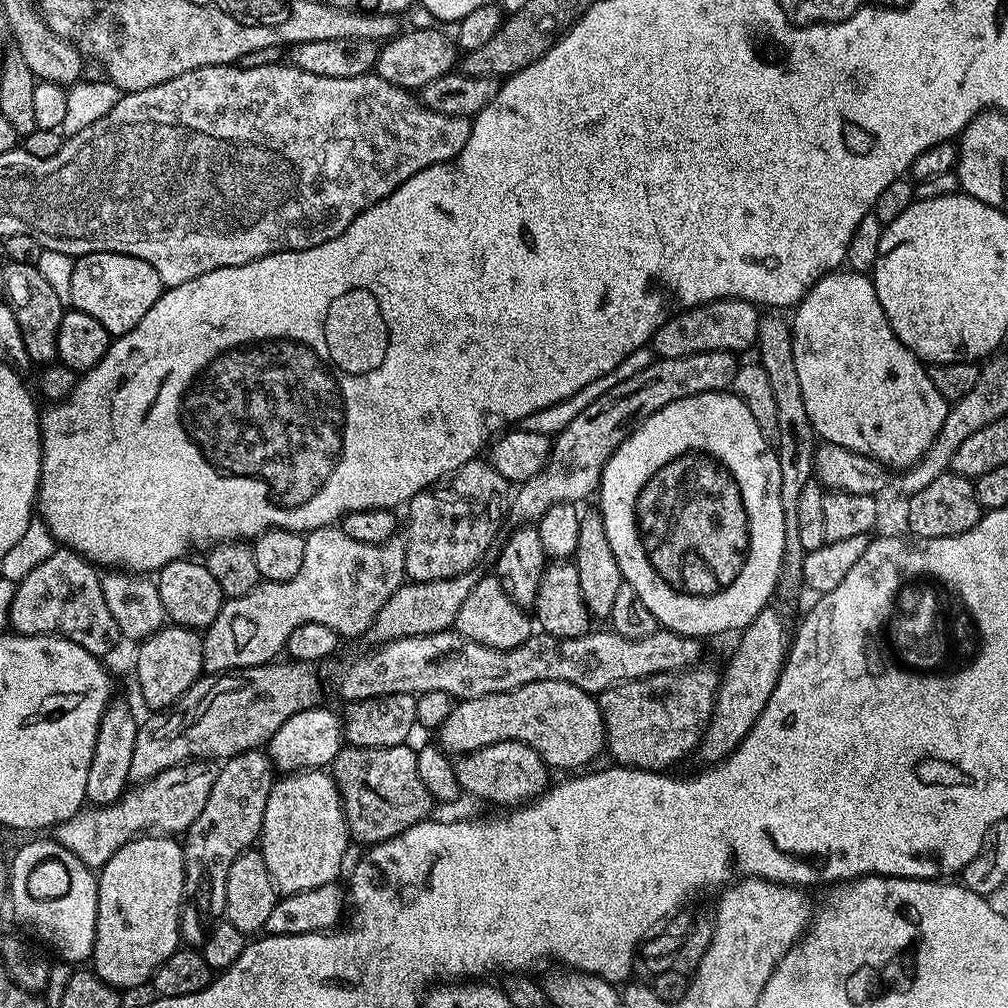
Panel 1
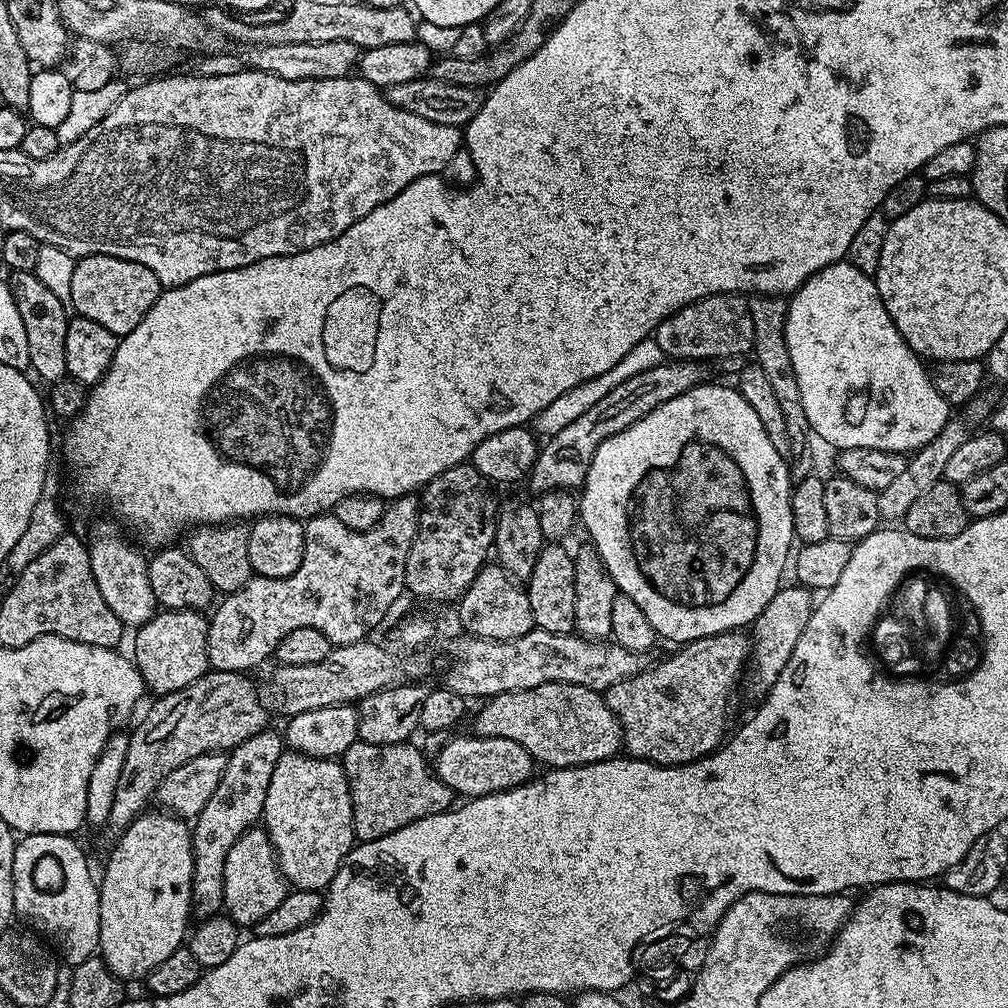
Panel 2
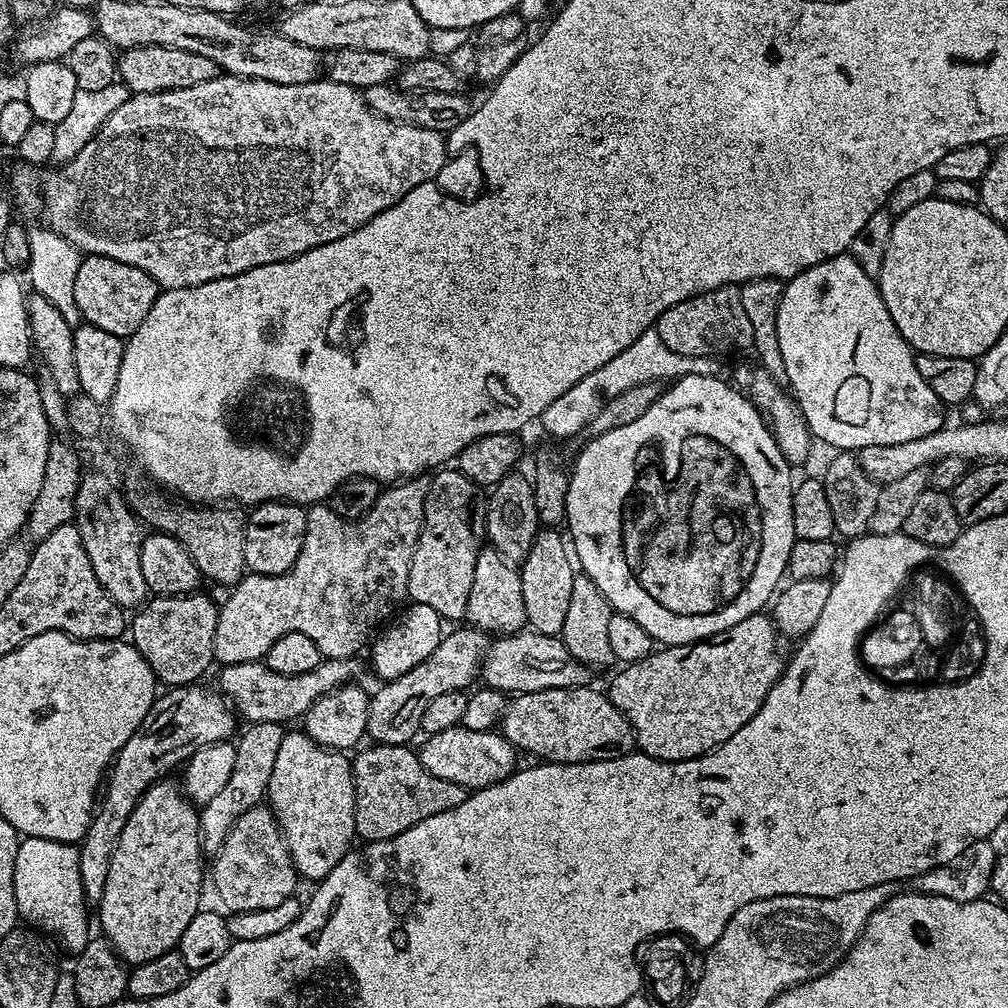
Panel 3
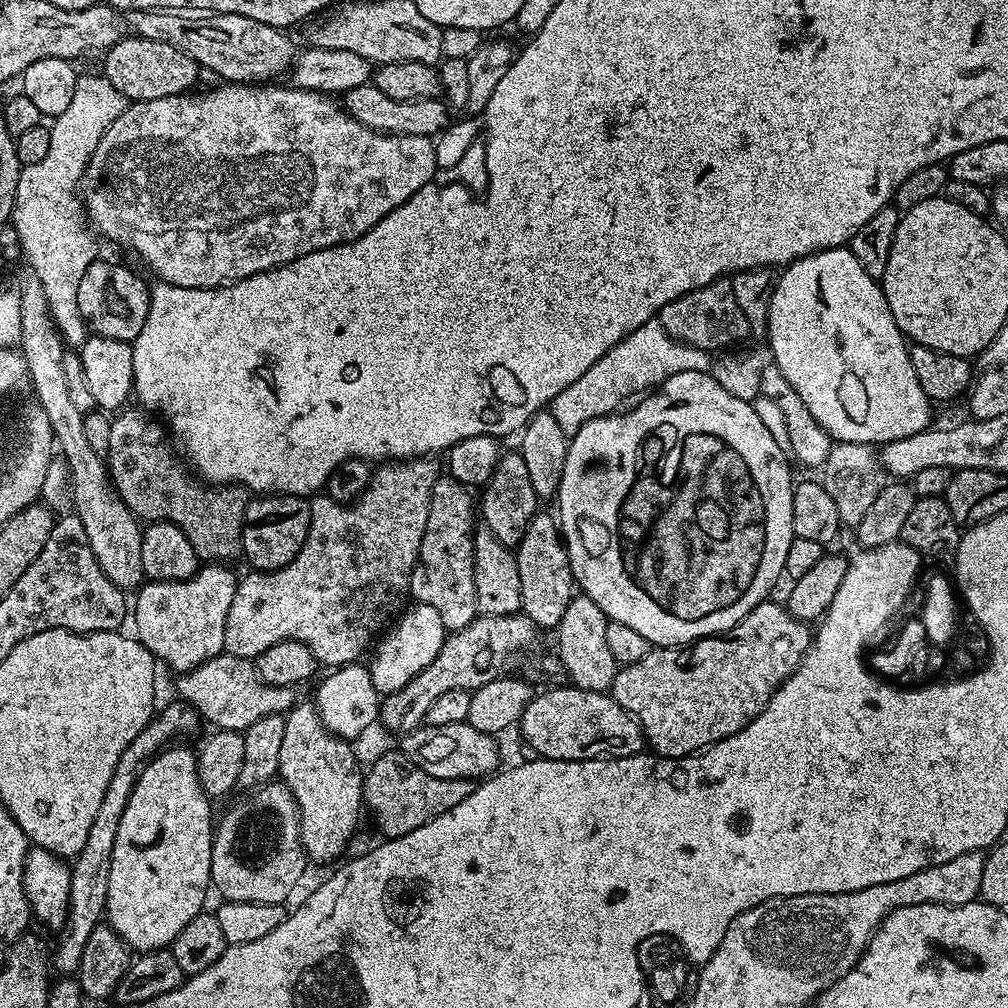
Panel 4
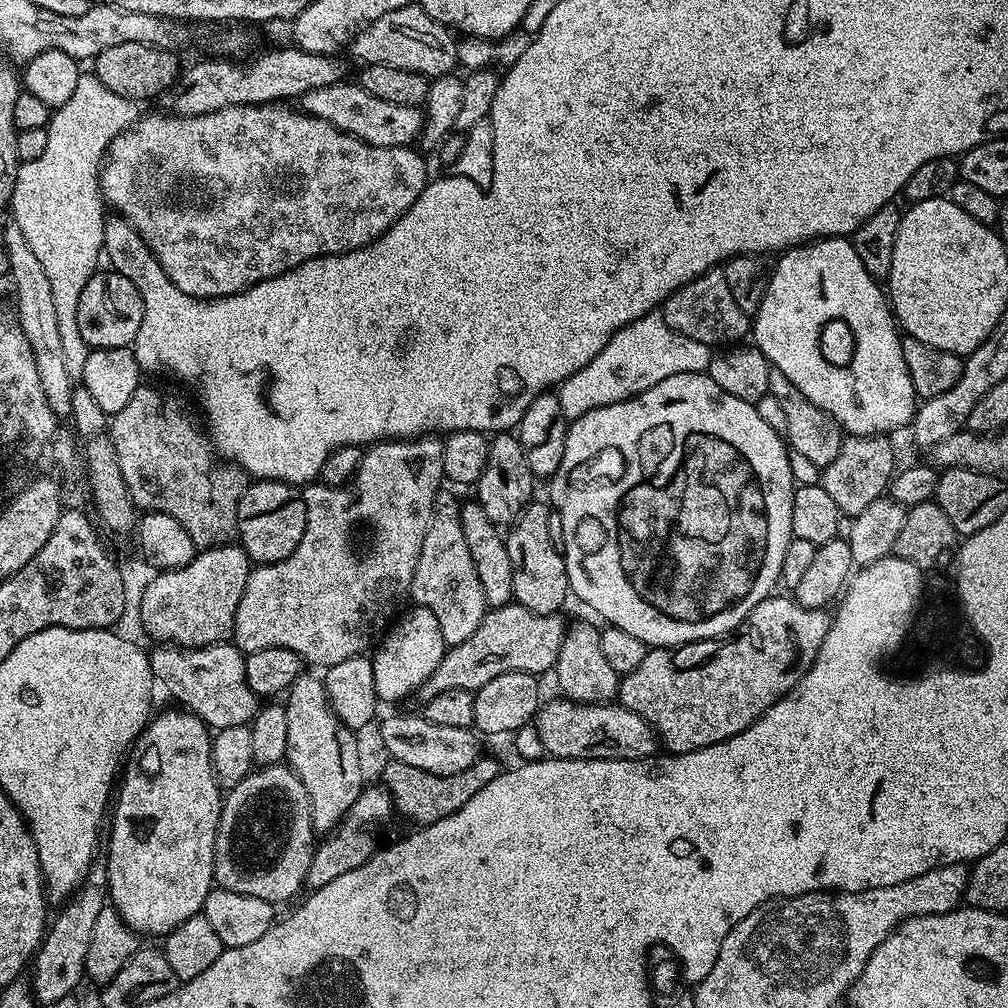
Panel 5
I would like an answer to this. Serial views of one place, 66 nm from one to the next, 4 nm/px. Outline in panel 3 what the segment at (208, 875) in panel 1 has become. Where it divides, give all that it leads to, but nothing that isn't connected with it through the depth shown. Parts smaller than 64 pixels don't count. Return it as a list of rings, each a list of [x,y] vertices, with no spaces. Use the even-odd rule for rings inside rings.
[[[274,722],[249,723],[244,733],[239,733],[240,740],[235,741],[236,757],[234,758],[234,774],[222,786],[218,798],[210,798],[199,809],[200,813],[200,847],[209,857],[215,858],[222,850],[222,842],[226,842],[226,834],[238,822],[246,810],[263,805],[270,786],[270,773],[274,770],[274,761],[278,749],[282,747],[282,738],[286,731],[285,725]]]

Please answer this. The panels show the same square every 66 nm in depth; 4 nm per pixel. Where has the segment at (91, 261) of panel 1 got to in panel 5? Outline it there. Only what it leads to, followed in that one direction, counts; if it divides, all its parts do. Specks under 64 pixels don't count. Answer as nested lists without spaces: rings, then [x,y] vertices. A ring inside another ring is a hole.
[[[98,270],[86,282],[82,290],[82,298],[78,298],[78,331],[82,334],[82,342],[86,342],[89,349],[94,348],[127,348],[135,345],[138,326],[142,326],[142,294],[130,278],[122,278],[122,274],[111,270]]]

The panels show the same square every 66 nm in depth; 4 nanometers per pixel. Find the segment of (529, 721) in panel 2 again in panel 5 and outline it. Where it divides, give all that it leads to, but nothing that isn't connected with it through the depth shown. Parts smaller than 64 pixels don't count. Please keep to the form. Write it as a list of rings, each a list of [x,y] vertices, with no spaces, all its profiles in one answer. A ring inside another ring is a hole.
[[[559,698],[541,703],[534,717],[538,738],[542,738],[544,751],[557,760],[646,760],[657,755],[658,737],[656,732],[634,710],[625,708],[619,702],[607,704],[580,704],[577,700]]]

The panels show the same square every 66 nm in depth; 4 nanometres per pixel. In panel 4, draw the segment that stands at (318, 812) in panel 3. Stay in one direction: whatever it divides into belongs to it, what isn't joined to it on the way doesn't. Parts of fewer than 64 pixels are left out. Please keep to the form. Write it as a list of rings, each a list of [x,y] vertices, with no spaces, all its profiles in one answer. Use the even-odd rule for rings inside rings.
[[[312,702],[293,704],[284,716],[284,725],[286,735],[278,757],[278,776],[296,799],[305,857],[309,861],[339,861],[356,832],[364,802],[364,772],[356,765],[354,747],[323,725]]]

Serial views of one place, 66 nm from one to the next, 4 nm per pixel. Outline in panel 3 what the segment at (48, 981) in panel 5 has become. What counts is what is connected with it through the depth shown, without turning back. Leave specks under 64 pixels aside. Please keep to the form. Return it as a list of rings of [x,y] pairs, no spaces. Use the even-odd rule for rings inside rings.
[[[176,686],[159,697],[146,714],[142,726],[122,746],[110,765],[102,795],[98,800],[92,822],[79,843],[79,866],[87,901],[98,904],[105,892],[110,861],[118,838],[126,826],[126,818],[138,806],[140,796],[150,785],[169,775],[171,768],[179,769],[202,746],[227,740],[237,731],[237,713],[219,691],[211,692],[201,686]]]

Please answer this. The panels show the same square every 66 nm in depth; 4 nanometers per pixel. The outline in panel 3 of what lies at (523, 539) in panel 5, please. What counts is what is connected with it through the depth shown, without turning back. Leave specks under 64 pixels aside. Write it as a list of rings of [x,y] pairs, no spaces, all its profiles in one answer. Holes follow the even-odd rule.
[[[541,527],[534,538],[534,546],[530,546],[530,554],[526,554],[519,565],[522,598],[526,601],[527,627],[547,636],[559,636],[562,622],[566,622],[574,575],[574,560],[570,555],[569,545],[565,537],[560,537],[556,532],[559,531],[555,527]]]

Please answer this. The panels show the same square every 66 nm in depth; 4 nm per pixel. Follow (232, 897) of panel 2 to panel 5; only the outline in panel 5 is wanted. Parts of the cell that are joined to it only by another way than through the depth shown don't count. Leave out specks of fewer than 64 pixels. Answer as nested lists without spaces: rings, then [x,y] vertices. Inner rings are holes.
[[[283,763],[257,767],[249,772],[246,778],[242,778],[242,782],[238,782],[238,786],[227,789],[226,795],[223,797],[220,806],[220,821],[216,831],[216,845],[214,846],[214,870],[212,875],[215,883],[219,887],[225,888],[227,892],[250,894],[250,898],[262,898],[263,900],[268,900],[274,906],[279,905],[279,900],[288,900],[300,887],[302,889],[305,887],[314,851],[314,839],[312,840],[312,836],[314,837],[314,829],[312,826],[312,815],[310,814],[310,798],[306,794],[306,786],[302,786],[302,782],[295,772]]]

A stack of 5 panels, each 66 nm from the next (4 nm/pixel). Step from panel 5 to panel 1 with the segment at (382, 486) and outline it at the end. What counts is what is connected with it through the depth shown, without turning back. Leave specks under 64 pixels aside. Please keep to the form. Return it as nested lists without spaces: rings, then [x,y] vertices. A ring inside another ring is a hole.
[[[338,526],[315,528],[304,536],[306,554],[302,558],[302,567],[294,578],[274,582],[261,582],[250,594],[242,594],[225,599],[222,610],[218,610],[218,618],[206,629],[203,629],[202,662],[204,672],[219,674],[233,672],[236,668],[253,668],[259,664],[271,664],[277,659],[279,652],[285,651],[290,634],[298,630],[298,626],[306,626],[306,622],[322,622],[322,626],[330,626],[342,638],[367,633],[376,621],[378,610],[386,606],[386,602],[405,583],[404,567],[406,554],[404,541],[400,538],[383,540],[381,544],[358,542],[358,538],[350,538]]]

